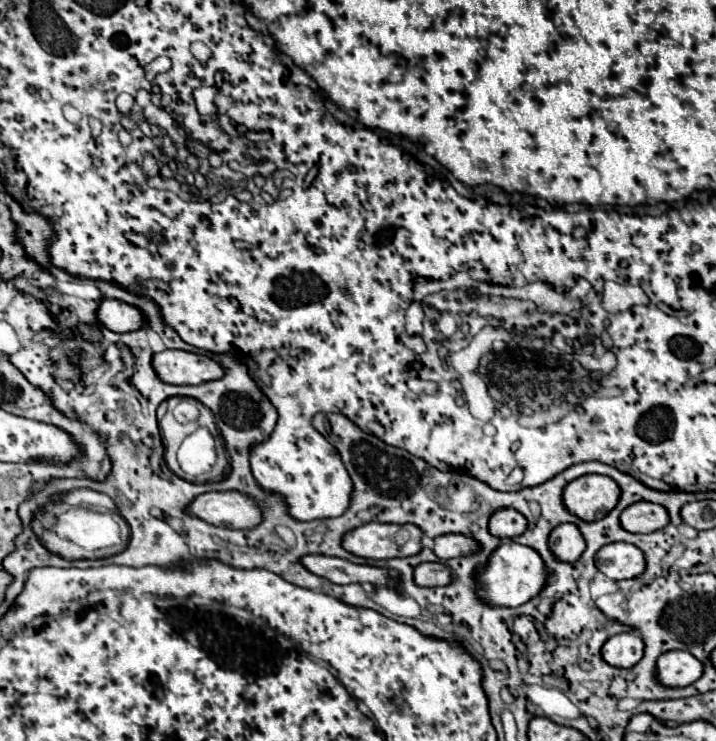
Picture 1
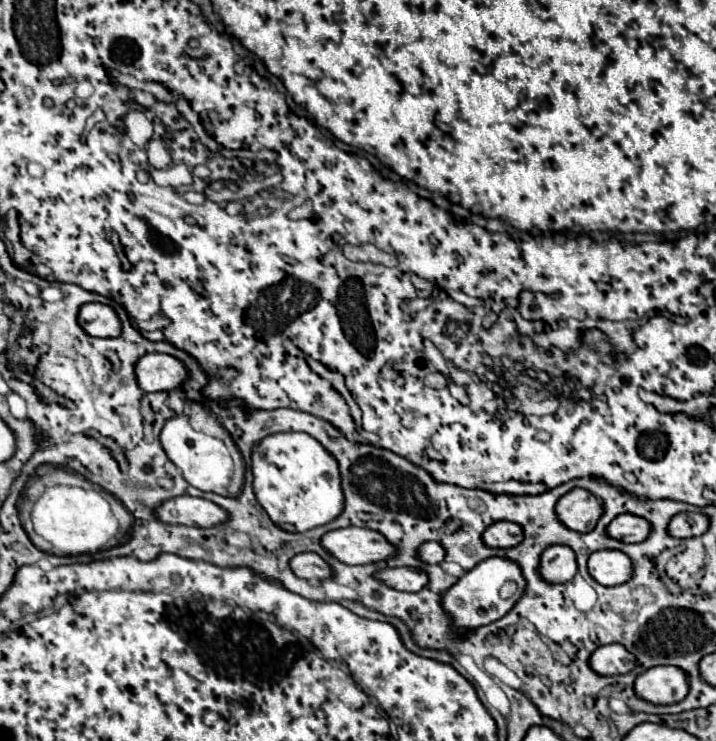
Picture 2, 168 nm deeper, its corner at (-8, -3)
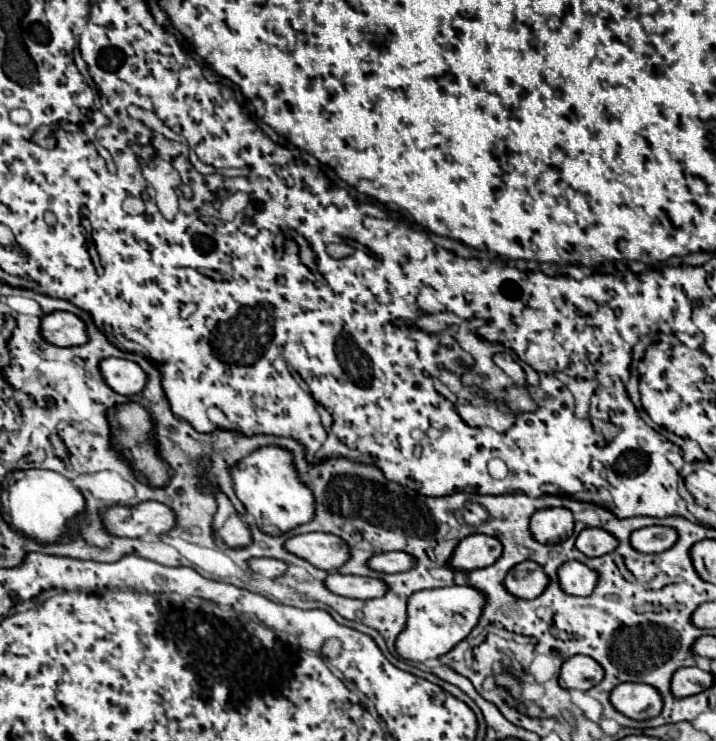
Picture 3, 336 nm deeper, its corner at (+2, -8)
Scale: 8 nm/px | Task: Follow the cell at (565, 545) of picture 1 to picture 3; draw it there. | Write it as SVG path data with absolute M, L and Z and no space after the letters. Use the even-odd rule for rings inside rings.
M523 561L509 571L503 585L517 599L535 599L543 593L547 583L547 575L535 561Z

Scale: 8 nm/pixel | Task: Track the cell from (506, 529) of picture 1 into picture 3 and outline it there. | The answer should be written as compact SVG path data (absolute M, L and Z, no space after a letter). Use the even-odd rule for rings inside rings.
M469 535L461 539L457 551L453 551L453 559L449 559L449 567L457 571L475 571L481 567L493 565L503 547L495 537L487 535Z

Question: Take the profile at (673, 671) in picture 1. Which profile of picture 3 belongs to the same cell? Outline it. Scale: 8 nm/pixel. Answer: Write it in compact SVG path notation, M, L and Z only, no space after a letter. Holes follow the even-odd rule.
M621 683L611 691L611 705L625 717L645 721L661 713L663 701L659 693L645 683Z

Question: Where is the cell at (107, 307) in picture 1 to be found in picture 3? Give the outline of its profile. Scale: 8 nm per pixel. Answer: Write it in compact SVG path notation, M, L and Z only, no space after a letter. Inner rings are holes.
M53 311L41 317L41 335L57 347L73 347L87 343L85 325L79 317L67 311Z

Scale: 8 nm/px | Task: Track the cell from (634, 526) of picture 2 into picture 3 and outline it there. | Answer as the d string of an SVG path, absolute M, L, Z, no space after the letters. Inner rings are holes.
M587 527L577 535L575 547L587 557L601 557L601 555L607 555L607 553L615 551L617 539L603 529Z

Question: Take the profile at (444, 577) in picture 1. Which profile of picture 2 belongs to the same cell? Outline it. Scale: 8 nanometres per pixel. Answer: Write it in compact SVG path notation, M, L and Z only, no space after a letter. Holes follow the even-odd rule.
M387 568L377 572L377 578L383 580L387 586L405 592L419 592L423 590L423 586L427 586L427 574L411 568Z

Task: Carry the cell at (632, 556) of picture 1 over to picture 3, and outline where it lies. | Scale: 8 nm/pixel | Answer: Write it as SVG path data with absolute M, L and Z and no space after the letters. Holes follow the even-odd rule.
M579 561L563 563L557 571L557 577L559 577L561 591L565 591L567 595L577 595L577 597L591 595L597 583L597 573Z

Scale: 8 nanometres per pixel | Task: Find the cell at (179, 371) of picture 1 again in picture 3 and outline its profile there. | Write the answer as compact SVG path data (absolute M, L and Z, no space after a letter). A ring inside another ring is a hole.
M103 359L101 361L101 377L103 381L119 395L131 397L135 393L141 393L141 389L147 383L147 375L143 373L143 369L127 359Z

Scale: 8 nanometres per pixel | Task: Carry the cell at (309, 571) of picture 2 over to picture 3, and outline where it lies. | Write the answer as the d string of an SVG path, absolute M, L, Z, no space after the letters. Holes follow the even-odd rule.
M251 559L249 561L249 569L259 573L261 577L267 577L267 579L277 579L285 573L287 565L279 559Z

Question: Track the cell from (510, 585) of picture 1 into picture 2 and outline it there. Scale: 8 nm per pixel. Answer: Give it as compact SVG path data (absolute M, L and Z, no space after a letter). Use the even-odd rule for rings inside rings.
M491 556L491 558L483 560L483 562L479 562L479 566L475 566L473 570L469 570L455 586L451 586L445 592L445 596L443 596L443 608L449 612L449 616L453 620L453 626L459 632L473 630L477 626L491 624L491 622L503 618L517 604L517 600L523 596L525 586L527 584L525 584L521 566L515 560L503 558L503 556ZM507 582L513 582L515 590L511 592L509 598L501 598L501 588Z

